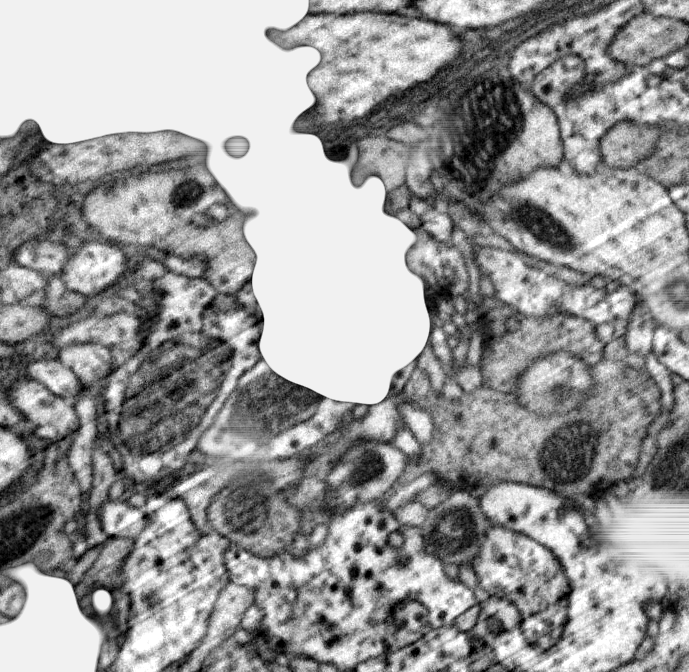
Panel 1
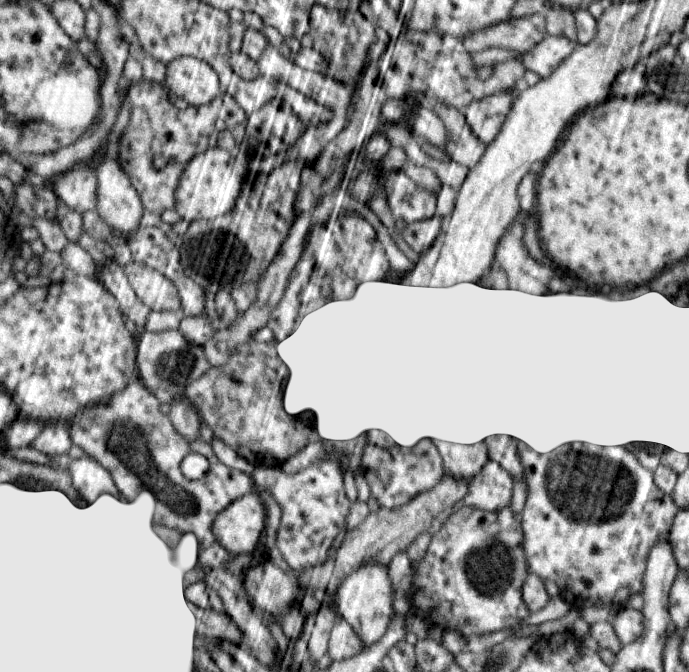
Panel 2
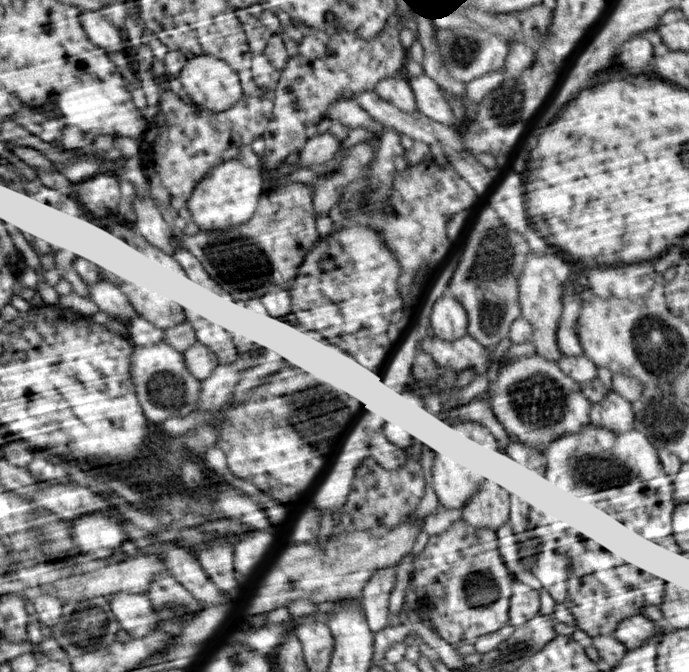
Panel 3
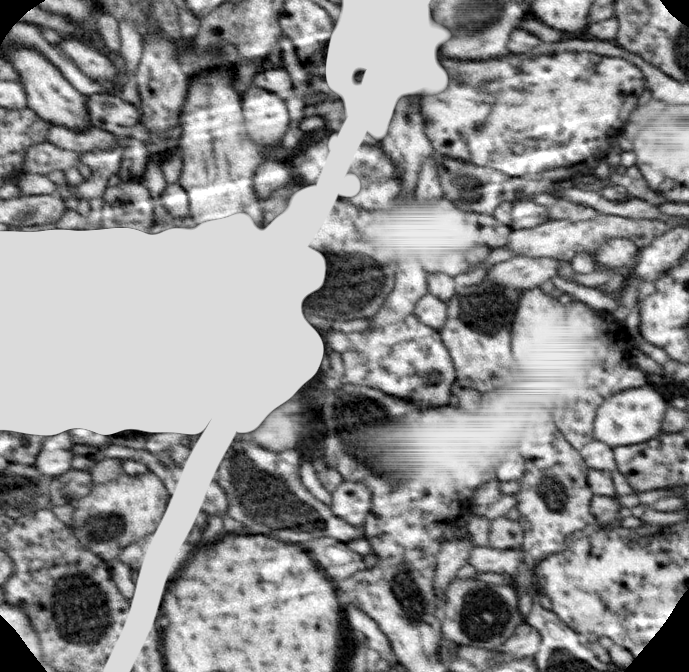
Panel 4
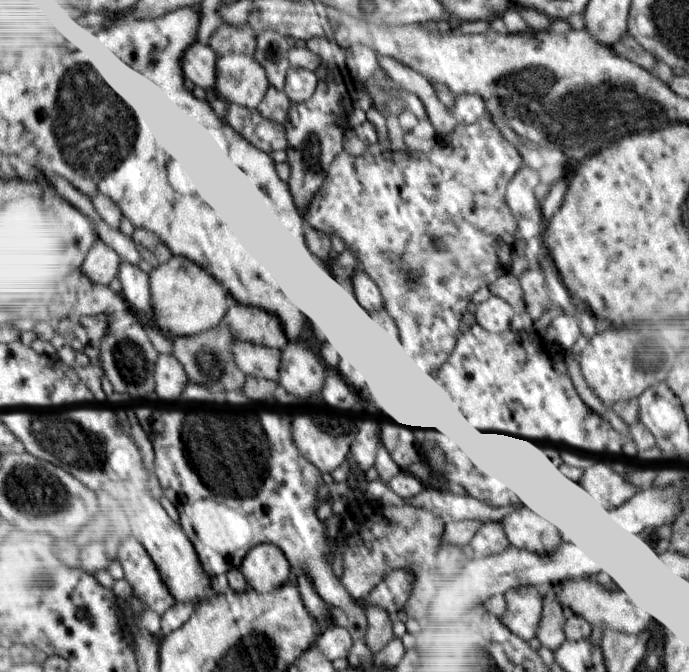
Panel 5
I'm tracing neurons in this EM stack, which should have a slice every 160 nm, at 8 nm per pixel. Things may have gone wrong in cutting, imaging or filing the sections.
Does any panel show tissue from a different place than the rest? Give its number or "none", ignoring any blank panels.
1

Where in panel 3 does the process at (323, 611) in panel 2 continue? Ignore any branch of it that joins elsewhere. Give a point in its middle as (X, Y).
(290, 658)

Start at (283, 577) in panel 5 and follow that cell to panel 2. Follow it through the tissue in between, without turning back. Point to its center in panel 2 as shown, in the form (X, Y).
(239, 530)

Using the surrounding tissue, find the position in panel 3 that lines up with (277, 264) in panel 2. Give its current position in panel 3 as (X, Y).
(293, 265)

